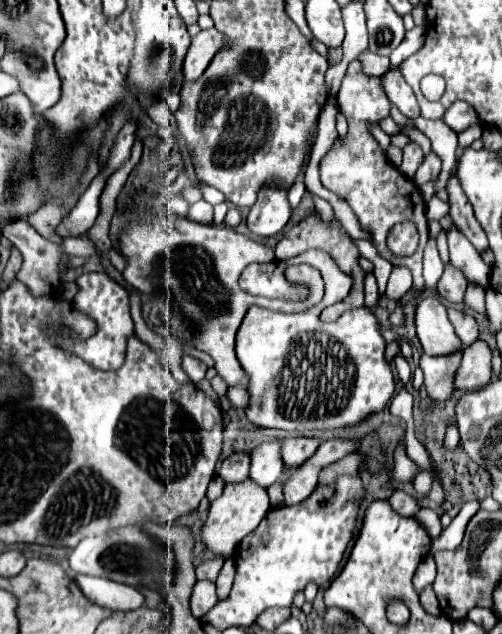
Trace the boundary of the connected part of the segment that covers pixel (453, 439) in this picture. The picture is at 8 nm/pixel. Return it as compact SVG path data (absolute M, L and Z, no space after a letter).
M450 420L447 424L446 436L444 441L445 450L454 450L459 445L459 432L457 427Z

